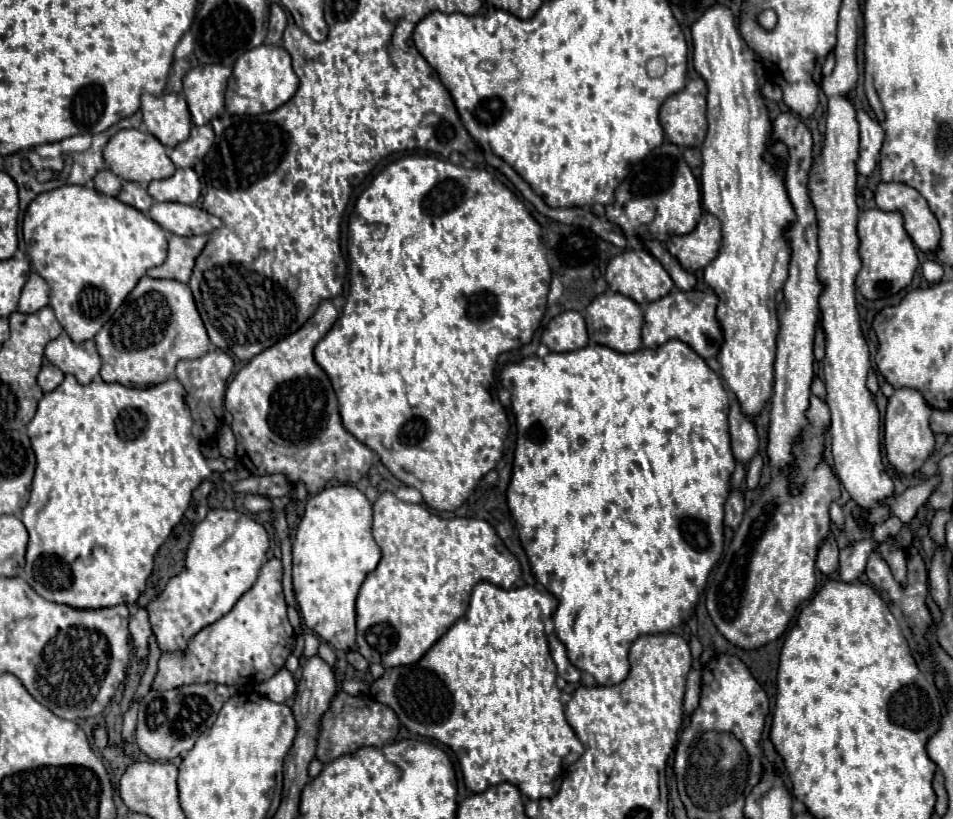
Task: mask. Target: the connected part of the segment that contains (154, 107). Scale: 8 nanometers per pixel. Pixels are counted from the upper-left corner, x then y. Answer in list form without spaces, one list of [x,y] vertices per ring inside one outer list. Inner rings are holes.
[[[163,93],[159,97],[141,95],[143,123],[165,147],[175,147],[185,141],[191,131],[191,113],[181,93]]]

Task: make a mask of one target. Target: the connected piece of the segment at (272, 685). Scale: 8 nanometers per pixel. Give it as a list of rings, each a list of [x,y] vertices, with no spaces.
[[[281,669],[279,673],[275,673],[275,677],[255,685],[255,691],[275,703],[289,703],[295,695],[295,681],[287,669]]]

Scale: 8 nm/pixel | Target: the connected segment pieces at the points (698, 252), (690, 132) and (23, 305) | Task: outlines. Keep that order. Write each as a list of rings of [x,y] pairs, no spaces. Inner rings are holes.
[[[703,213],[697,227],[687,235],[673,235],[667,241],[667,249],[683,269],[699,271],[707,267],[721,247],[721,223],[715,215]]]
[[[691,79],[683,91],[665,99],[659,111],[667,139],[679,147],[701,147],[707,133],[705,119],[705,81]]]
[[[33,271],[21,291],[17,311],[19,313],[35,313],[45,305],[49,305],[49,285],[45,283],[45,279],[39,273]]]

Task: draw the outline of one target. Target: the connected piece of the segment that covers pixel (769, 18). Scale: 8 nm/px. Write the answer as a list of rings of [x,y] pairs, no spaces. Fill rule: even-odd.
[[[767,9],[767,11],[761,11],[761,13],[757,15],[757,23],[759,23],[765,31],[773,31],[775,25],[777,25],[777,17],[775,17],[775,13],[773,13],[771,9]]]

